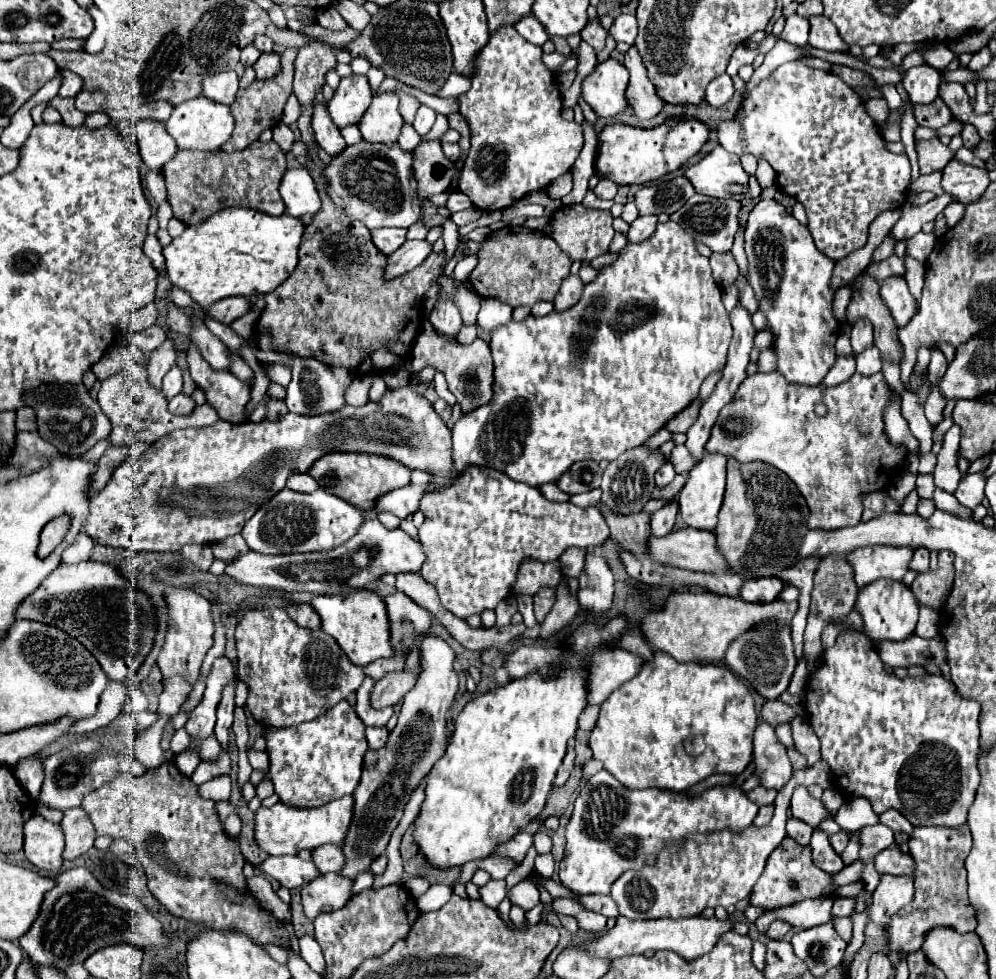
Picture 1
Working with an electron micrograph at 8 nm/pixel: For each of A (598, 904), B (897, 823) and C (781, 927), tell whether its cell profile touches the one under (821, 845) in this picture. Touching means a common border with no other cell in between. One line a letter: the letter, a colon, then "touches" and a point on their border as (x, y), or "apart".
A: apart
B: apart
C: apart

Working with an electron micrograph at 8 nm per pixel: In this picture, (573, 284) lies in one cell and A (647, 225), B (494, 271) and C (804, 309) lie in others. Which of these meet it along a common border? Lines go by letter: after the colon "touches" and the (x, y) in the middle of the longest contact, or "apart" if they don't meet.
A: apart
B: touches (559, 287)
C: apart

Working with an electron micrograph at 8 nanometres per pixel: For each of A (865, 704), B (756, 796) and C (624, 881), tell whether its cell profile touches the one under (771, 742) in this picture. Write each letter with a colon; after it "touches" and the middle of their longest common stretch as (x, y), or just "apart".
A: apart
B: touches (768, 788)
C: touches (787, 782)

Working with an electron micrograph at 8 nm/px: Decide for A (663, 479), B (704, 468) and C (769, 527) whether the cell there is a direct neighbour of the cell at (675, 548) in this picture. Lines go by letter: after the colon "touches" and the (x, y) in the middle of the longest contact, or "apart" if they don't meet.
A: apart
B: touches (698, 528)
C: touches (721, 552)

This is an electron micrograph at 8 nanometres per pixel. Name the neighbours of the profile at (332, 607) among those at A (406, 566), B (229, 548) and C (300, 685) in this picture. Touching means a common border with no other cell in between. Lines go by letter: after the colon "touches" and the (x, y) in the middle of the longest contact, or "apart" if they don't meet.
A: touches (342, 593)
B: apart
C: touches (341, 648)

